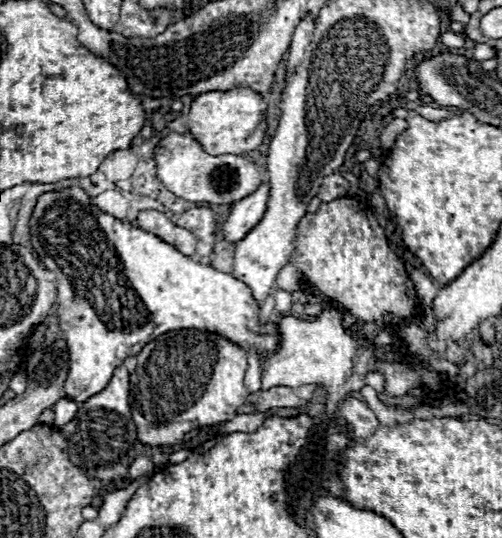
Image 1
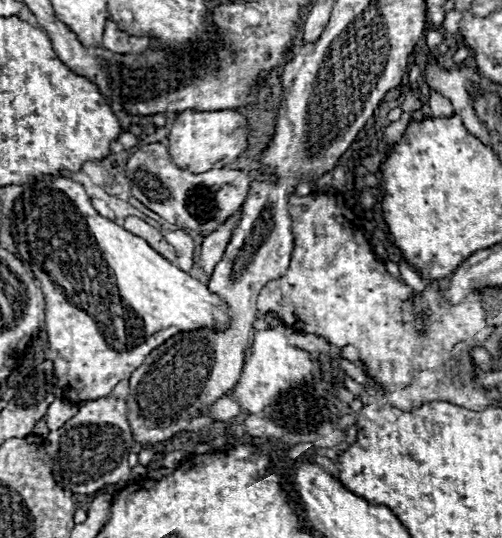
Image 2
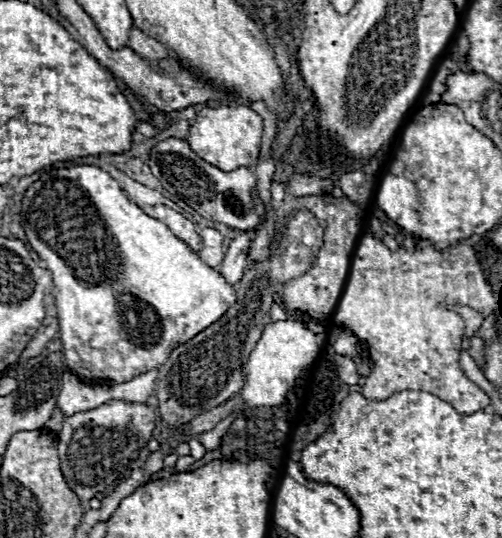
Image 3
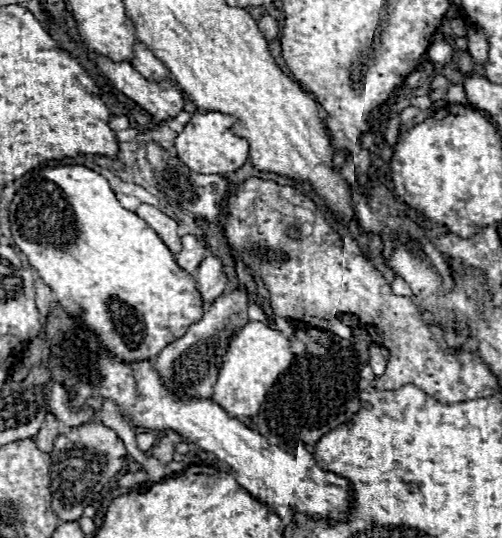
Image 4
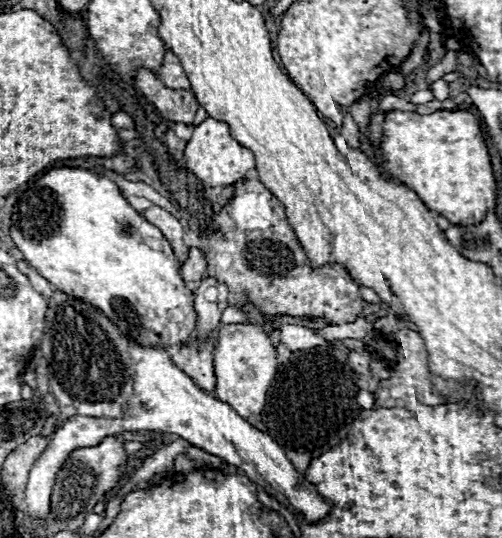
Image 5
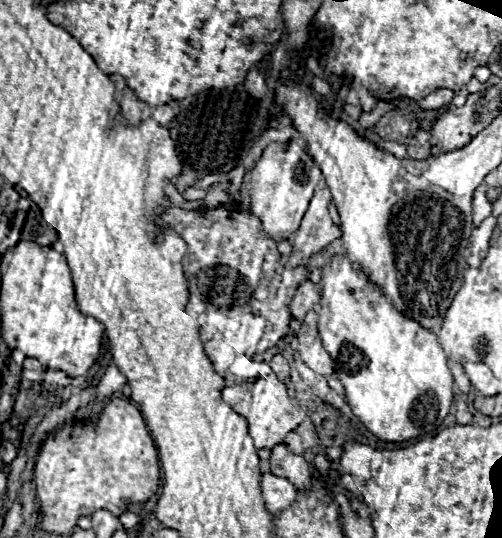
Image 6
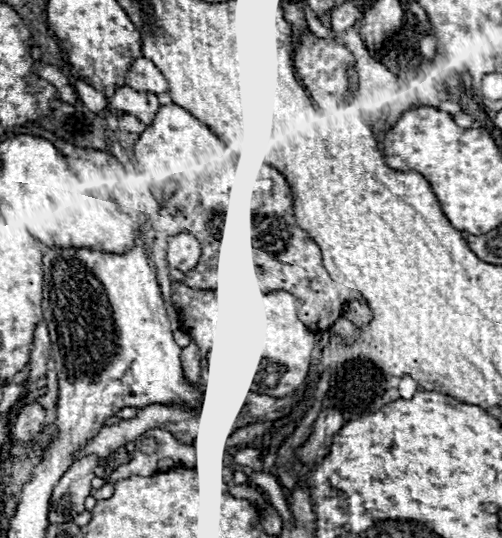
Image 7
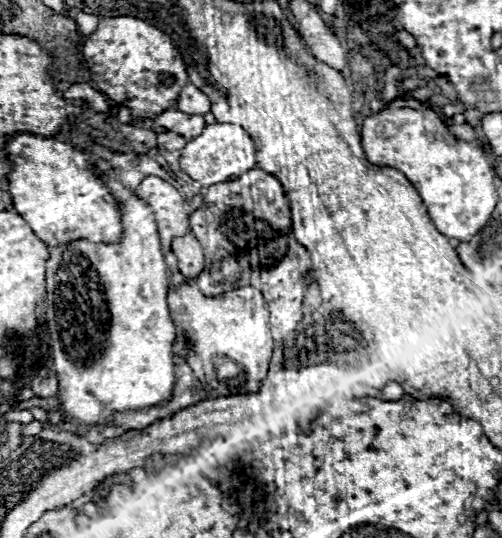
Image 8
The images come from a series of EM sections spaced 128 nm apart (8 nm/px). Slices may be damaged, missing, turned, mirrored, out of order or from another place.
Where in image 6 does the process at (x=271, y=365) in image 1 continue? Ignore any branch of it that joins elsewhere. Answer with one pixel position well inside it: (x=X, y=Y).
(x=283, y=179)

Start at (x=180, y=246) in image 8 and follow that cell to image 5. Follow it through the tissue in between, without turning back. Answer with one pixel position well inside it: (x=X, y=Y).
(x=195, y=269)

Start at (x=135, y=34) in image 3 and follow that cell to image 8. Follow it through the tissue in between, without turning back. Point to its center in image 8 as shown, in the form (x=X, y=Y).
(x=193, y=102)

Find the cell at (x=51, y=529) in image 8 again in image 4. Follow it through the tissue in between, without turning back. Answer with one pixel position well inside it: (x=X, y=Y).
(x=86, y=456)

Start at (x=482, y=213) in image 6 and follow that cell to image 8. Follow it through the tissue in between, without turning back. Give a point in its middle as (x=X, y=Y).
(x=46, y=385)

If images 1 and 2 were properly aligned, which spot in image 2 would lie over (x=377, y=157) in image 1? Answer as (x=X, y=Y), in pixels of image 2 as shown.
(x=366, y=162)

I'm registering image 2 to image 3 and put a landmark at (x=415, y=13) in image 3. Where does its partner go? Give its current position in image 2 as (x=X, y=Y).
(x=386, y=9)

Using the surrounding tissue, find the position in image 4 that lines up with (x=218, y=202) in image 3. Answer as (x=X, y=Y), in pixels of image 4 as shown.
(x=202, y=206)

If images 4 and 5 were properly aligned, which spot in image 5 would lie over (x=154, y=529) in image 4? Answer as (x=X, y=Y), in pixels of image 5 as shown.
(x=165, y=528)

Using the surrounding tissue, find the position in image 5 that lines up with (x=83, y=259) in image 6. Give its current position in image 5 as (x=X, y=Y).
(x=419, y=220)

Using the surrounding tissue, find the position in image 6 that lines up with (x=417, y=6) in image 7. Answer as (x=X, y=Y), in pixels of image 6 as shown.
(x=20, y=479)

